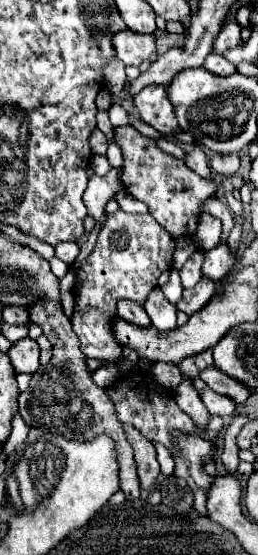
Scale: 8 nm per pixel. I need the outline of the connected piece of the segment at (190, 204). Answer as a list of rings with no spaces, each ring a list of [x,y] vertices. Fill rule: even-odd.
[[[116,127],[116,141],[124,153],[122,183],[124,189],[138,201],[148,205],[148,213],[174,237],[194,237],[198,219],[206,199],[218,197],[218,185],[214,179],[204,179],[190,171],[182,159],[160,151],[154,139],[144,137],[134,127]]]

